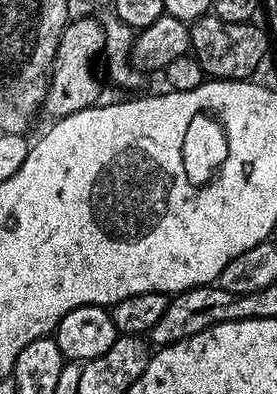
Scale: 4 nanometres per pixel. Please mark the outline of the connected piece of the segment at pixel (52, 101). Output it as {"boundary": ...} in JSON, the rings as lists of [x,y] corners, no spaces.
{"boundary":[[[71,19],[66,25],[64,34],[60,38],[60,46],[56,50],[54,67],[51,68],[46,85],[46,101],[42,103],[42,112],[50,115],[51,121],[62,120],[66,116],[76,114],[85,108],[92,108],[98,104],[98,95],[102,93],[104,87],[103,81],[98,81],[98,72],[100,76],[100,65],[103,63],[106,54],[106,39],[101,23],[95,20],[77,20]]]}

